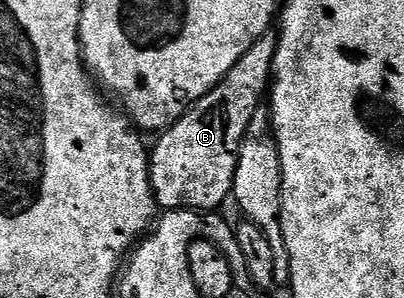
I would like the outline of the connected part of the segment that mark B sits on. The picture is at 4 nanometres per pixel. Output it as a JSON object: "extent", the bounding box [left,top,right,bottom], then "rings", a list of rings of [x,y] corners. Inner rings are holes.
{"extent":[148,36,276,212],"rings":[[[263,36],[238,62],[229,70],[220,84],[212,87],[197,104],[193,104],[179,120],[169,123],[168,127],[159,133],[160,141],[151,145],[148,161],[148,181],[152,183],[152,195],[161,209],[189,208],[192,212],[208,212],[216,208],[232,195],[234,170],[238,166],[240,143],[246,134],[246,126],[250,126],[250,118],[254,118],[254,110],[261,107],[263,98],[270,88],[272,63],[276,53],[276,36]]]}

